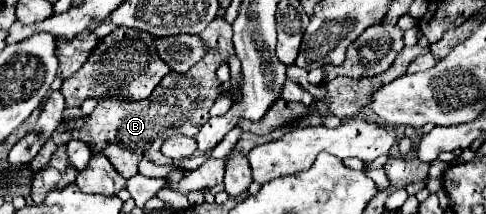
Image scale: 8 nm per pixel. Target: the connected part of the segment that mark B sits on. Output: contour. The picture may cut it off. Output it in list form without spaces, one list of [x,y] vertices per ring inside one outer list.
[[[219,16],[215,18],[207,30],[203,30],[203,42],[209,46],[209,54],[197,62],[187,74],[175,74],[169,72],[159,86],[153,90],[151,96],[155,98],[145,98],[137,102],[123,102],[117,98],[103,98],[99,100],[99,106],[95,108],[93,114],[77,120],[63,120],[55,134],[47,140],[47,146],[35,156],[35,162],[31,162],[31,180],[35,174],[49,164],[51,156],[57,152],[57,148],[67,146],[71,140],[81,140],[85,142],[91,152],[101,152],[105,154],[113,168],[119,170],[123,178],[131,178],[137,174],[137,164],[141,160],[149,160],[153,164],[171,164],[169,158],[161,154],[161,144],[173,136],[173,134],[185,134],[185,136],[197,136],[201,126],[209,120],[209,108],[211,104],[223,94],[221,92],[221,82],[217,78],[217,68],[221,64],[227,64],[227,60],[235,54],[233,42],[231,42],[231,24]]]

